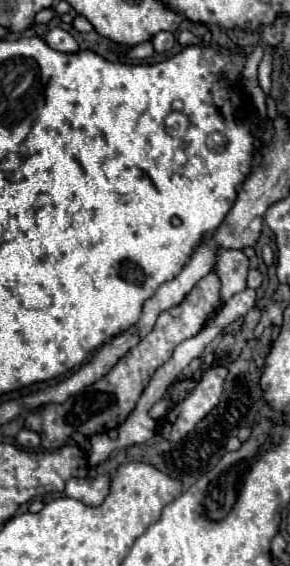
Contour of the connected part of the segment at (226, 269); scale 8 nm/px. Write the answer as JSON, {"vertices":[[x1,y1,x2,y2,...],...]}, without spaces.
{"vertices":[[218,250,216,274,222,280,222,302,246,288,248,266,248,256,242,250]]}

